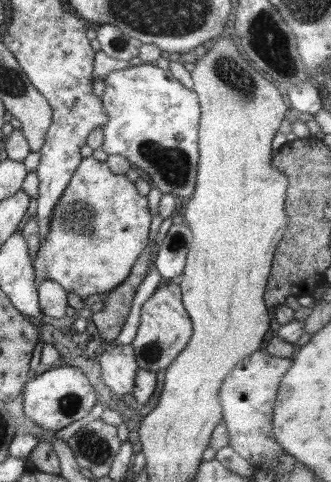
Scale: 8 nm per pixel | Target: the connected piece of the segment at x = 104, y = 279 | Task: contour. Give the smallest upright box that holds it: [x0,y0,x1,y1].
[34,157,152,300]

